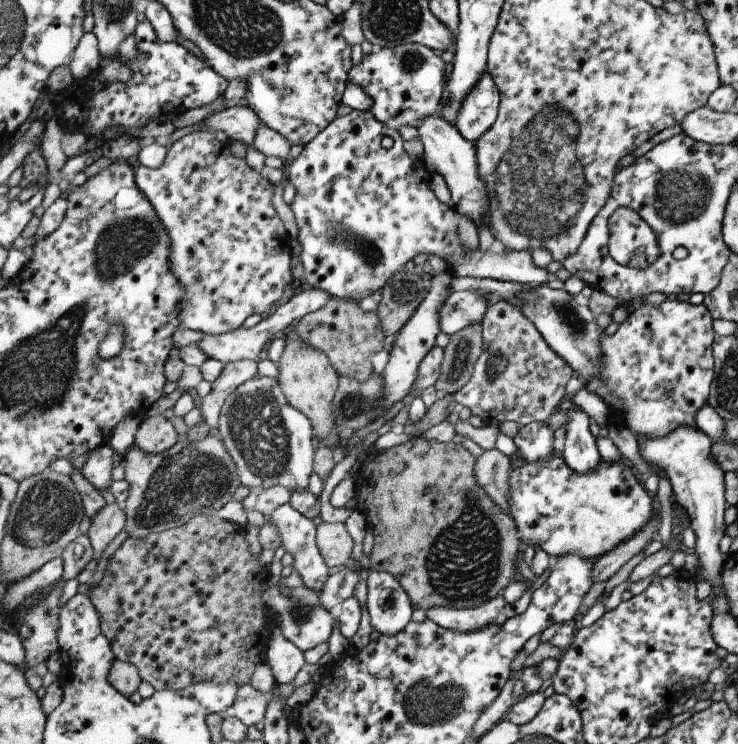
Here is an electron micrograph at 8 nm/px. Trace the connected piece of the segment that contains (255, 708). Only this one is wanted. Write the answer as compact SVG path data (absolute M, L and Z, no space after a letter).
M245 685L239 688L234 705L229 712L240 718L247 726L251 726L264 720L269 703L268 694L255 690L253 686Z

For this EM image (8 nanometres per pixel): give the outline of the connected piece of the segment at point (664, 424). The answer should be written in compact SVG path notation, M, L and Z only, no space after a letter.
M665 299L657 306L641 305L629 310L612 336L607 336L602 330L600 347L604 357L601 370L595 379L590 379L583 387L609 406L617 422L630 430L630 436L664 437L679 425L695 427L695 413L706 403L712 384L712 344L716 336L711 329L711 321L709 311L702 304L692 305L676 300Z

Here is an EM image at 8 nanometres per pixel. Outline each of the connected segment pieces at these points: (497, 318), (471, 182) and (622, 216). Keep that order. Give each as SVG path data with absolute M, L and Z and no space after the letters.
M507 299L491 302L483 324L484 351L476 364L473 378L453 397L459 406L466 406L471 414L479 416L484 424L503 424L507 421L528 425L535 421L546 422L566 398L565 385L574 373L565 359L549 346L544 335L523 311Z
M440 113L431 115L415 124L420 132L420 140L424 146L423 160L429 163L429 170L440 174L451 192L451 201L459 216L469 217L478 227L483 224L493 230L490 220L488 184L480 177L477 147L474 142L466 139L457 128Z
M617 209L608 218L608 232L608 250L621 266L645 268L660 255L656 234L631 209Z

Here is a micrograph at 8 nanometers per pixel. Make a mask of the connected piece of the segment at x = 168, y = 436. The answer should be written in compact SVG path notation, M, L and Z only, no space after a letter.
M163 415L144 419L136 434L136 446L149 454L161 454L172 449L181 439L175 426Z

